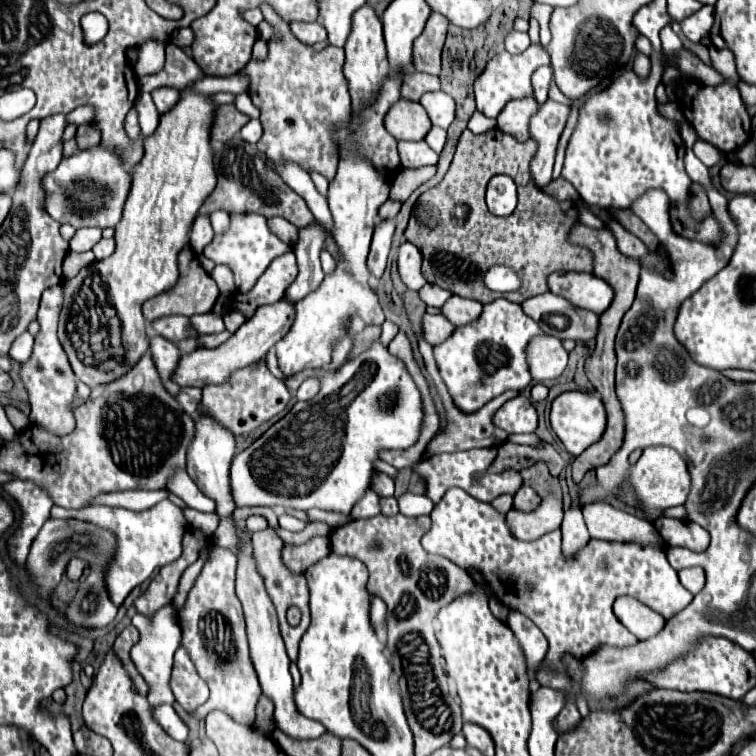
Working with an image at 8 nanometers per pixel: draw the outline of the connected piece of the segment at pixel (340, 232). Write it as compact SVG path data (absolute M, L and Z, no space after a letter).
M346 146L338 164L338 174L330 182L328 206L334 216L334 240L344 256L342 262L336 262L336 270L324 278L320 288L308 294L304 300L296 302L296 318L290 332L276 342L278 366L284 378L306 370L306 368L324 368L330 364L332 344L342 334L342 322L346 318L360 316L364 324L382 324L384 314L378 306L378 298L368 284L370 272L366 268L366 256L372 240L372 232L378 220L378 208L388 200L390 182L376 170L368 158L358 150Z

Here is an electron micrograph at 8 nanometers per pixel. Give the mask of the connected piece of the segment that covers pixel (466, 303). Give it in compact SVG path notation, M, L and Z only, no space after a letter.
M452 296L442 306L442 314L456 326L466 326L466 322L474 322L482 310L484 310L484 306L480 302L462 298L462 296Z

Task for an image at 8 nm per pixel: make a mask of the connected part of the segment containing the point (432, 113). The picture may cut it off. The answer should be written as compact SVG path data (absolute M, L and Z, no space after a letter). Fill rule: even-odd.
M426 92L420 98L420 104L426 108L430 120L434 126L448 128L456 116L456 104L454 98L444 92Z

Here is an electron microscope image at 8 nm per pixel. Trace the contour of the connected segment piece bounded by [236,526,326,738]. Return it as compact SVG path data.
M240 526L240 554L238 554L238 572L236 572L236 594L242 602L244 608L244 618L246 618L246 628L248 628L248 642L250 642L250 658L252 664L256 668L262 692L266 696L272 698L276 710L274 710L274 720L276 726L286 732L292 738L318 738L322 736L326 730L324 726L320 726L320 722L304 718L292 700L292 676L288 672L288 654L282 642L282 636L278 632L278 618L276 618L276 610L266 594L264 582L260 578L260 574L256 572L254 566L254 558L252 558L252 542L248 538L248 530L244 526Z

